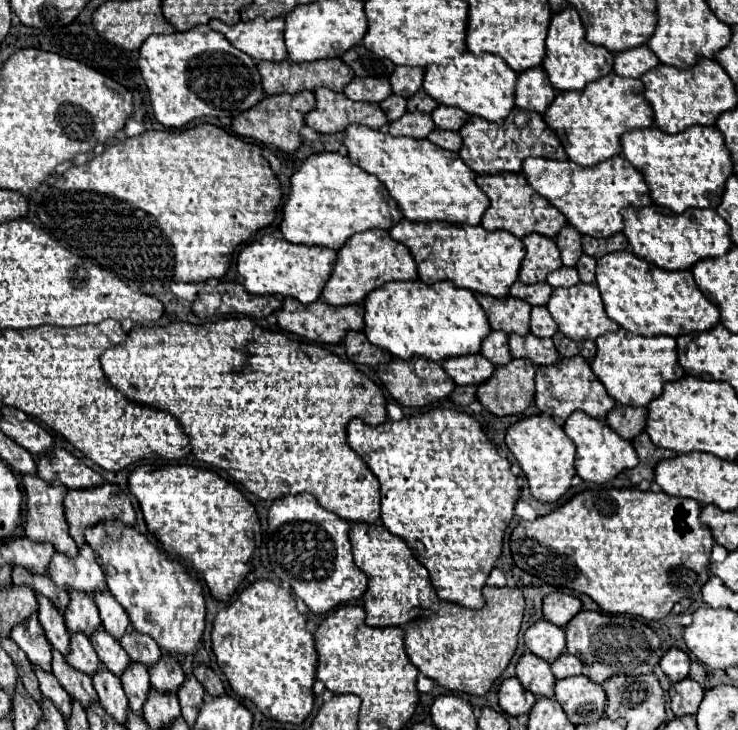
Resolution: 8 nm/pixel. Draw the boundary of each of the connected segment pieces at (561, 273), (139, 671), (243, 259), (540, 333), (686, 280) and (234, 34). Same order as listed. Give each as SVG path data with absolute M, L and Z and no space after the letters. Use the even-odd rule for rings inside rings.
M561 267L557 271L553 271L549 277L547 277L547 283L557 289L557 287L573 287L579 283L579 275L577 275L577 269L569 269L569 267Z
M129 663L129 671L125 671L125 675L121 675L121 683L123 683L123 691L129 699L129 707L133 713L143 713L143 703L147 699L147 691L149 691L149 673L145 671L145 667L141 667L141 663Z
M265 235L255 243L245 245L239 253L237 271L243 277L243 285L253 295L285 295L295 297L301 303L313 303L319 299L325 281L331 277L337 263L337 251L323 247L293 245L283 237Z
M533 307L533 311L531 311L531 333L537 337L553 337L557 333L557 323L553 321L547 307Z
M613 251L605 257L597 259L597 287L603 297L603 305L607 315L617 321L623 329L641 335L641 337L653 337L653 335L687 335L687 333L701 333L709 331L719 323L719 309L713 305L697 287L691 271L665 271L659 267L653 267L645 259L633 255L631 251Z
M283 17L277 19L253 19L253 21L239 21L235 25L225 25L223 21L213 19L209 23L213 31L219 31L227 37L227 41L237 47L239 51L251 55L255 61L283 61L287 57L285 41L283 41L283 29L285 21Z

